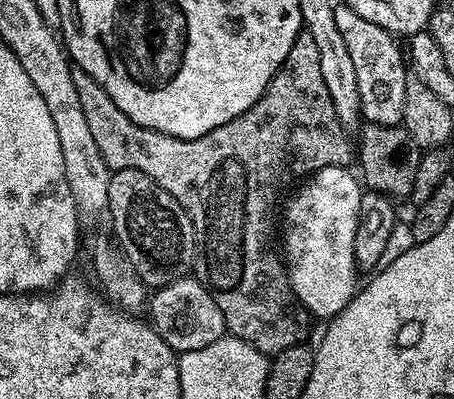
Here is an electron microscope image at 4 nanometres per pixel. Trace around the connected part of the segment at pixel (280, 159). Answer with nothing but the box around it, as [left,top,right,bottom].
[73,32,355,356]

